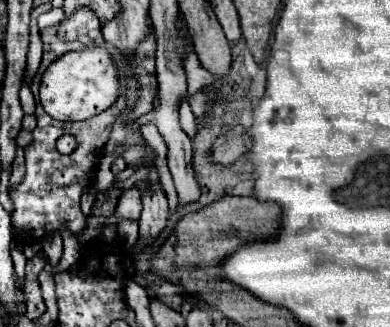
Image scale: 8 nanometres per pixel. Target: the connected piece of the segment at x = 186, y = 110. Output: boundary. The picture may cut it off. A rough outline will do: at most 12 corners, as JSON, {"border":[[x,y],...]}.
{"border":[[188,99],[179,107],[180,125],[193,139],[197,132]]}

